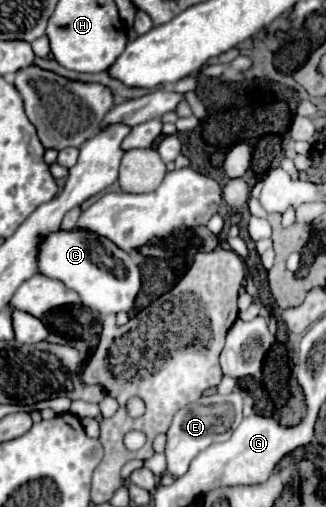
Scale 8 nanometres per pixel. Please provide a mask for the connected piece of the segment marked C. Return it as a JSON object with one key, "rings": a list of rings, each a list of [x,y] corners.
{"rings":[[[58,231],[42,243],[38,255],[40,273],[60,279],[68,289],[80,295],[84,307],[90,307],[98,313],[120,313],[130,311],[140,291],[140,269],[130,255],[118,251],[110,239],[98,239],[88,231]]]}

